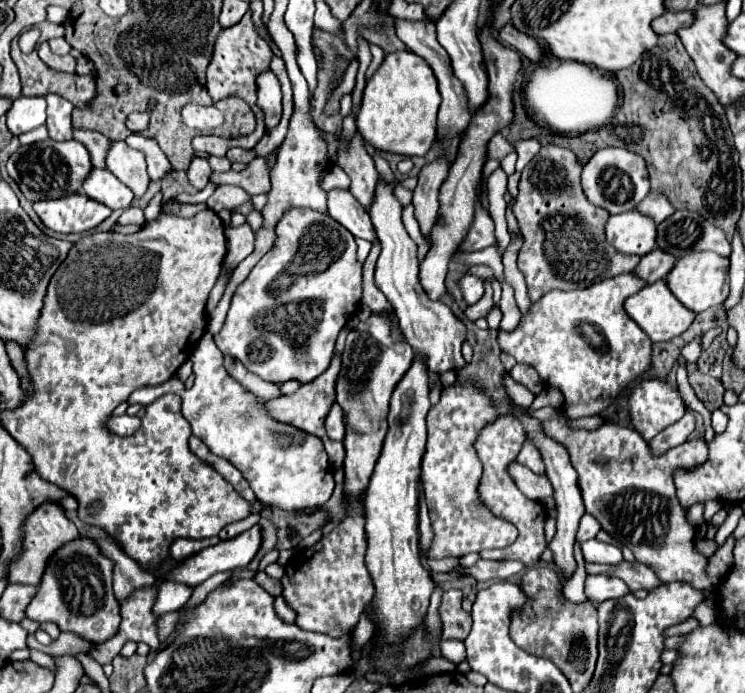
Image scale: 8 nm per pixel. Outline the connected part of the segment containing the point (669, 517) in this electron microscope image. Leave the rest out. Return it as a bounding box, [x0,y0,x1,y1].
[545,417,715,589]

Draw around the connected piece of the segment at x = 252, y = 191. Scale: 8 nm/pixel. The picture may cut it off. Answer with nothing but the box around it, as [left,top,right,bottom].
[211,157,269,197]

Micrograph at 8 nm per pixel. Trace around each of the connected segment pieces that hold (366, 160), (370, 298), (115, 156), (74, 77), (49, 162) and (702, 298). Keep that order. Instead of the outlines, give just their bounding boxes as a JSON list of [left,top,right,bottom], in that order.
[[339,135,377,211],[361,241,403,339],[105,141,149,197],[11,39,95,107],[7,139,91,203],[665,253,729,313]]

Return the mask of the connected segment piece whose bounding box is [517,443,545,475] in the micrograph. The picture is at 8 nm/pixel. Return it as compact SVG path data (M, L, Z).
M523 443L523 449L521 449L521 453L517 455L517 463L529 467L529 469L531 469L533 473L537 473L537 475L543 475L543 471L545 471L543 459L541 459L539 451L535 451L535 447L533 447L531 443Z

